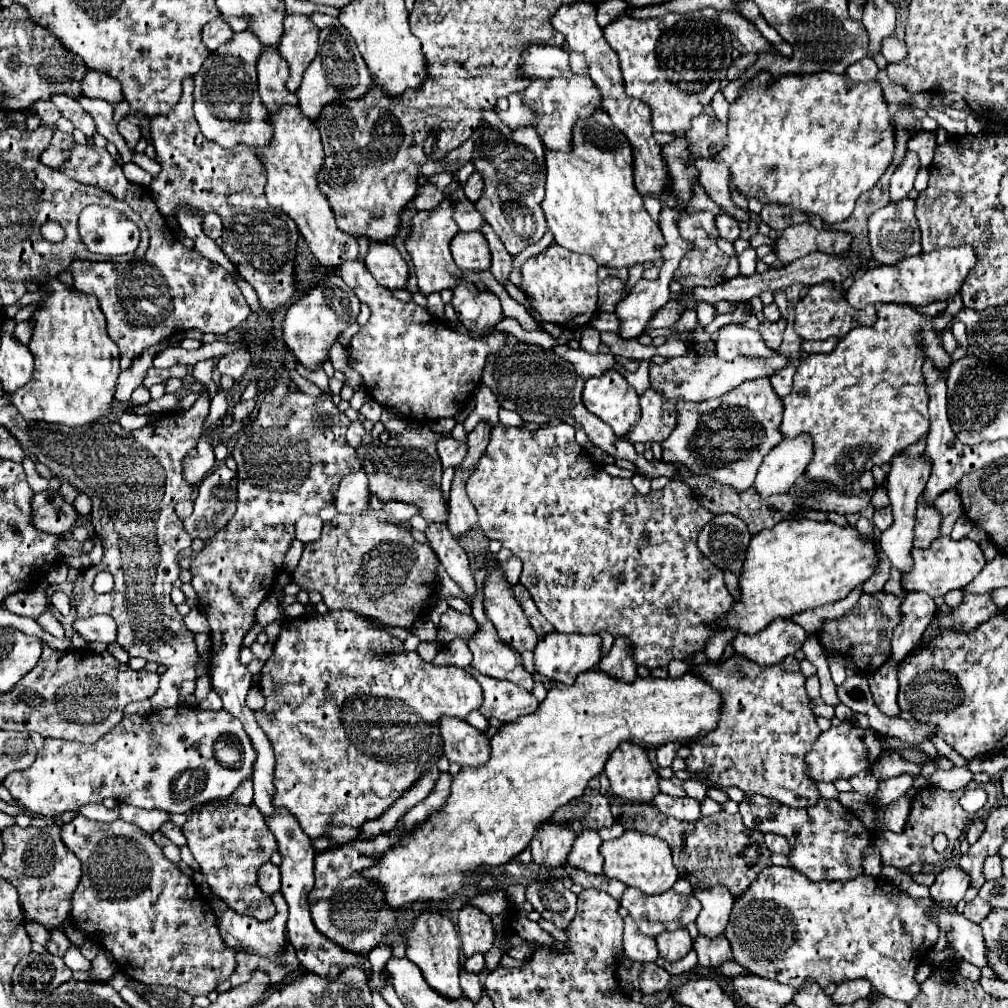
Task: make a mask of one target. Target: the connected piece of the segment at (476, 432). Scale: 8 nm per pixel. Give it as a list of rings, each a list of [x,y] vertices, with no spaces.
[[[480,421],[470,433],[468,433],[468,457],[466,457],[466,461],[460,465],[460,467],[456,467],[456,469],[472,469],[476,463],[478,463],[478,459],[482,457],[482,453],[486,451],[486,445],[488,445],[488,437],[490,437],[490,431],[492,431],[492,425],[490,423],[484,423],[484,421]]]

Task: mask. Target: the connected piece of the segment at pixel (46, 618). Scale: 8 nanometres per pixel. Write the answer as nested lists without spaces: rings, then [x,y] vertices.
[[[46,609],[46,611],[42,613],[42,617],[38,617],[36,621],[38,621],[38,625],[40,625],[46,633],[50,633],[50,635],[54,635],[54,637],[64,637],[64,627],[62,627],[62,623],[52,615],[50,609]]]

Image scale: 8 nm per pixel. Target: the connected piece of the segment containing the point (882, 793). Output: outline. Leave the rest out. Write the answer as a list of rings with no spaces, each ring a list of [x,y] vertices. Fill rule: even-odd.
[[[900,775],[894,779],[886,779],[878,785],[878,791],[874,795],[874,805],[876,807],[886,807],[898,797],[902,797],[910,787],[912,787],[912,777],[910,775]]]

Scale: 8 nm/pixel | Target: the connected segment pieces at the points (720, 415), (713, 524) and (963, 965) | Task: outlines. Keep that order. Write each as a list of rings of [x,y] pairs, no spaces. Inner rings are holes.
[[[768,377],[744,381],[738,389],[704,403],[678,401],[678,423],[662,443],[662,461],[684,461],[688,469],[710,475],[714,481],[748,489],[758,467],[784,437],[780,433],[784,403],[774,393]]]
[[[720,513],[700,531],[698,549],[712,561],[712,565],[722,571],[728,569],[738,577],[742,573],[750,539],[752,535],[740,517]]]
[[[963,960],[958,962],[957,969],[960,971],[960,973],[962,973],[962,975],[964,975],[964,977],[972,981],[978,981],[982,976],[978,967]]]

